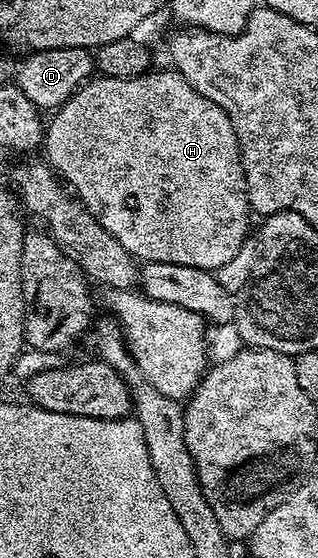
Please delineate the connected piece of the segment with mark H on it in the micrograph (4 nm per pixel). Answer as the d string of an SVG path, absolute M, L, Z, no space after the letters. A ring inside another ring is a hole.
M173 68L156 70L135 78L104 78L101 76L91 78L63 106L58 107L56 113L51 117L55 117L51 122L49 119L44 130L44 151L46 150L47 154L45 157L50 166L57 171L63 183L86 206L88 212L119 240L134 259L142 262L188 264L192 268L217 272L224 264L228 264L228 260L232 260L232 256L236 256L236 252L240 252L240 248L248 241L249 234L246 233L250 230L250 218L252 219L250 201L246 191L246 177L242 167L242 153L238 147L236 132L226 113L216 104L212 104L212 100L200 96L200 92L196 92L196 88L192 88L192 84L188 84L188 80L184 80L184 76L177 70Z

